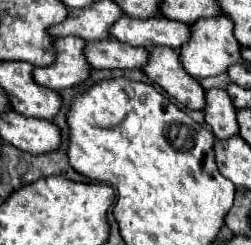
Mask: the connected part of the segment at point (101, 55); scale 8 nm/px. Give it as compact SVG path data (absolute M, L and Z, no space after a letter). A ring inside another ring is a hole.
M101 39L85 45L85 59L93 69L139 69L147 63L147 51L145 47L129 47L117 39Z

